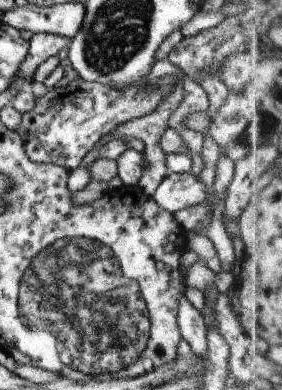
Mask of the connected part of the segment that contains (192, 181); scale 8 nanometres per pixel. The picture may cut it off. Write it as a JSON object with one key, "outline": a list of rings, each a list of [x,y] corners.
{"outline":[[[190,171],[169,173],[152,194],[152,198],[163,210],[173,214],[197,204],[208,203],[204,184]]]}

